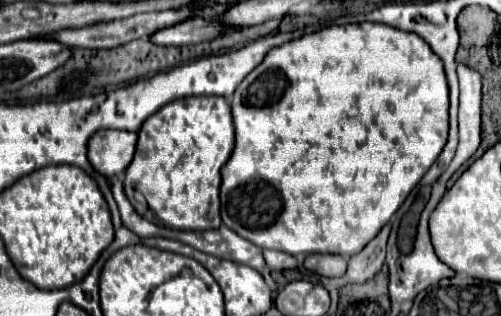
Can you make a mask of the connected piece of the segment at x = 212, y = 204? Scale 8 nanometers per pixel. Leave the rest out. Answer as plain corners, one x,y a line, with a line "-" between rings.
224,97
176,99
146,119
138,133
138,147
128,175
146,197
158,225
204,231
222,223
220,169
234,151
234,139
232,109

